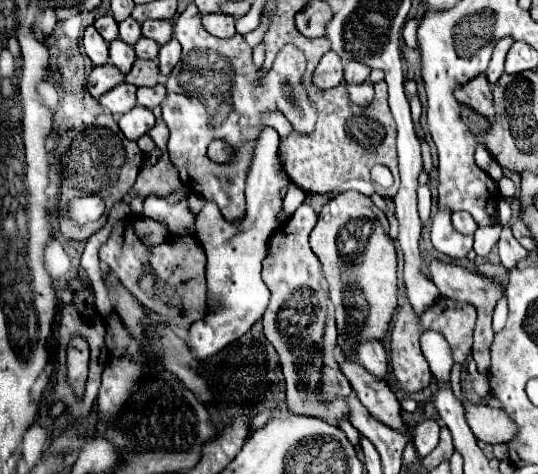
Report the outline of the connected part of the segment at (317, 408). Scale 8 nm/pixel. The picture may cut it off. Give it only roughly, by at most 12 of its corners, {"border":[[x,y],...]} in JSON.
{"border":[[301,205],[269,239],[265,337],[291,413],[347,419],[321,379],[331,303]]}

